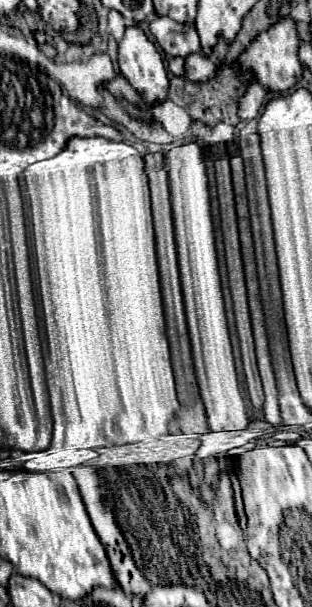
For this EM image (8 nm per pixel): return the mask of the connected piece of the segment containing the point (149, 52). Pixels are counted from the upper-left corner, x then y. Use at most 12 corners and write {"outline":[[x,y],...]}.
{"outline":[[137,24],[117,42],[121,74],[147,106],[169,90],[161,54]]}

